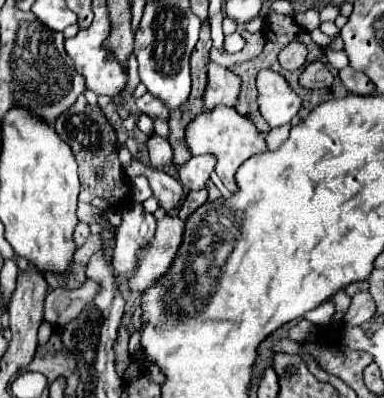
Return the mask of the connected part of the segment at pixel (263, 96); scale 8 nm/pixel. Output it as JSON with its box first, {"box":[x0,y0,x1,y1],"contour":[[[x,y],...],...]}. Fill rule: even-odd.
{"box":[257,69,301,127],"contour":[[[261,69],[257,73],[257,91],[259,91],[257,97],[259,111],[263,119],[269,123],[269,127],[289,123],[301,107],[299,95],[293,93],[285,77],[271,69]]]}

